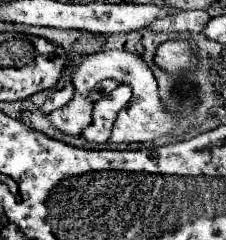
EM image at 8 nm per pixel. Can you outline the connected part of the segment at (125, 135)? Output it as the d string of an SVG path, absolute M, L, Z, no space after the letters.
M108 49L106 51L100 51L96 55L90 55L80 65L72 67L74 97L72 97L72 101L68 105L64 105L62 109L52 111L48 115L50 123L56 129L60 129L60 131L64 131L68 135L76 135L72 131L72 125L70 123L72 121L90 121L92 119L92 107L94 107L94 103L88 99L88 93L96 87L98 81L102 81L106 77L116 79L116 81L126 83L126 85L132 87L132 99L130 99L130 103L124 109L120 109L120 113L118 113L118 117L114 121L114 129L112 129L110 141L114 141L114 143L146 143L146 141L154 141L154 139L170 133L172 129L176 129L180 117L176 117L176 113L170 113L164 107L164 103L162 103L162 99L158 95L156 79L152 75L152 71L146 67L146 63L140 57L136 57L136 55L110 57L110 51Z

